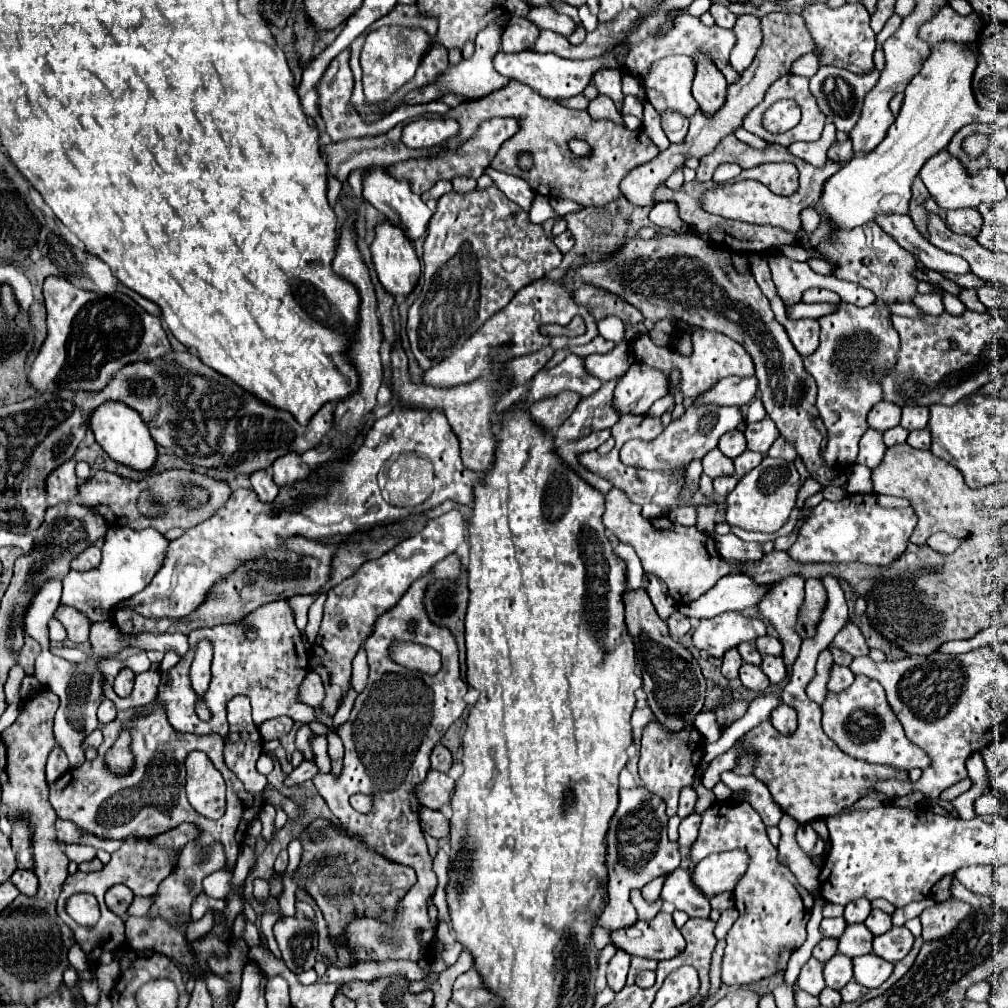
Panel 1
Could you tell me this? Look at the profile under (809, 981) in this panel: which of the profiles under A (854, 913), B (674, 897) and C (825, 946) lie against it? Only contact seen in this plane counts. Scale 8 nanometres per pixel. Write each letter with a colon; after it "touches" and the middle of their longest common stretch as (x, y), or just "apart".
A: apart
B: apart
C: touches (817, 959)

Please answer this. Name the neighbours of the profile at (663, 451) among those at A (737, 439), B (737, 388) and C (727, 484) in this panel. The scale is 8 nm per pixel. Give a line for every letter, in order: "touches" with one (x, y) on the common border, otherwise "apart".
A: touches (724, 434)
B: touches (716, 404)
C: apart

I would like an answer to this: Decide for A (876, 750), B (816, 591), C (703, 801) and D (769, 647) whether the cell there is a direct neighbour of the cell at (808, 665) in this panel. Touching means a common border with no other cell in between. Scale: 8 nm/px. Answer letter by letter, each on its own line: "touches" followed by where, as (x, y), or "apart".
A: touches (848, 754)
B: touches (823, 611)
C: touches (703, 783)
D: apart

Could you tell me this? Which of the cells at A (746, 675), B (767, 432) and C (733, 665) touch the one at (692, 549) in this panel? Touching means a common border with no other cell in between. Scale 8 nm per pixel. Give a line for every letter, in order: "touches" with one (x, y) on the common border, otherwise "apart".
A: apart
B: apart
C: apart

